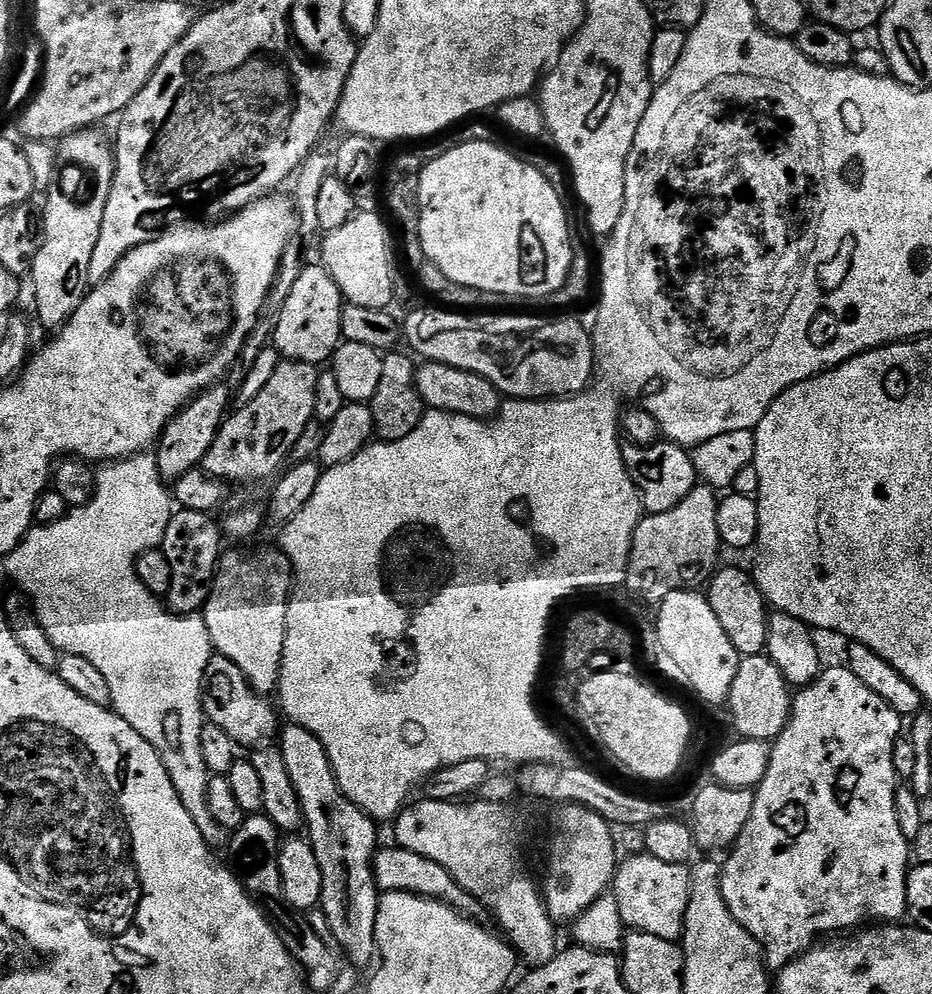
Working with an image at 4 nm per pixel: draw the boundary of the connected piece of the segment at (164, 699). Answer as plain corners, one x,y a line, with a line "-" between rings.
155,455
130,456
127,460
105,463
101,468
96,472
95,495
88,504
71,509
58,522
29,528
24,540
6,557
8,576
26,597
50,642
54,642
61,653
90,658
91,664
106,677
111,707
154,746
170,774
174,790
178,790
178,798
182,798
182,806
186,806
186,814
194,818
208,847
224,850
230,834
214,822
206,802
210,773
202,759
200,737
206,717
196,697
204,682
206,666
214,655
210,630
206,630
203,615
178,616
152,596
150,590
138,582
137,549
128,548
124,552
124,544
148,546
153,543
152,516
171,516
174,500
169,489
168,492
164,489
166,482
160,477

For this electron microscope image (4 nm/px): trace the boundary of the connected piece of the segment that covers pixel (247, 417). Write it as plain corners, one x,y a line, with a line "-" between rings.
297,360
281,362
270,382
266,382
262,394
258,394
254,402
239,405
235,409
237,412
225,419
206,454
202,465
204,471
233,485
252,484
255,480
271,481
291,457
298,434
313,423
314,390
319,377
320,372
315,364
303,364

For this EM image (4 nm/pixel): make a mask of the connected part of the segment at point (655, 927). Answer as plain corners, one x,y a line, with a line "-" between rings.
647,854
619,861
614,877
614,895
622,922
629,929
654,934
654,938
679,941
684,935
686,906
690,902
692,873
685,865
661,862

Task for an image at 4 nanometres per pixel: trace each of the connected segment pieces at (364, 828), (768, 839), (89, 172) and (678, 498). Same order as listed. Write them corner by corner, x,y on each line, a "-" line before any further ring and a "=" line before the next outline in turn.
289,723
287,727
285,732
283,729
279,733
278,747
282,758
286,758
290,782
294,782
298,802
304,811
307,839
318,858
318,866
322,866
322,916
331,939
348,951
349,958
358,967
364,968
378,956
376,915
380,909
381,893
376,886
376,876
372,873
372,858
378,851
378,824
340,789
320,739
297,724
=
846,666
840,668
825,667
813,684
799,689
792,698
792,712
788,716
782,734
777,736
772,744
770,766
766,770
766,778
762,778
759,788
755,789
754,810
750,810
750,822
736,839
734,847
727,853
720,874
722,898
760,947
764,949
764,959
767,967
772,970
785,968
802,953
813,947
814,941
823,932
828,934
844,934
873,922
900,922
905,919
908,911
908,873
910,871
910,842
902,834
902,826
898,826
896,813
896,789
898,777
894,770
894,746
901,739
900,724
902,718
874,690
870,690
=
95,127
84,129
83,132
73,132
72,135
64,137
59,141
60,148
60,192
56,192
48,200
48,205
42,208
42,239
40,249
32,263
32,271
30,273
30,281
32,280
32,288
36,291
36,316
40,319
40,324
44,328
52,328
51,330
59,330
68,323
70,317
74,314
74,310
78,310
78,306
84,301
86,293
89,291
88,271
90,270
90,258
94,255
94,245
98,242
98,230
102,230
102,214
106,210
106,198
110,198
110,186
112,185
112,176
116,172
116,158
114,148
111,143
104,141
104,136
=
657,442
646,446
625,443
622,467
632,480
636,493
640,496
640,506
645,513
662,514
674,510
698,487
696,467
691,455
681,445
671,442

